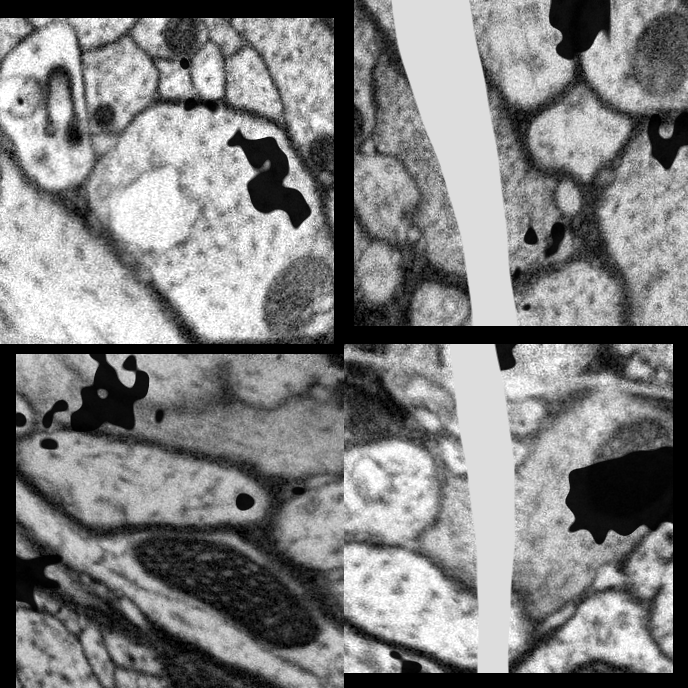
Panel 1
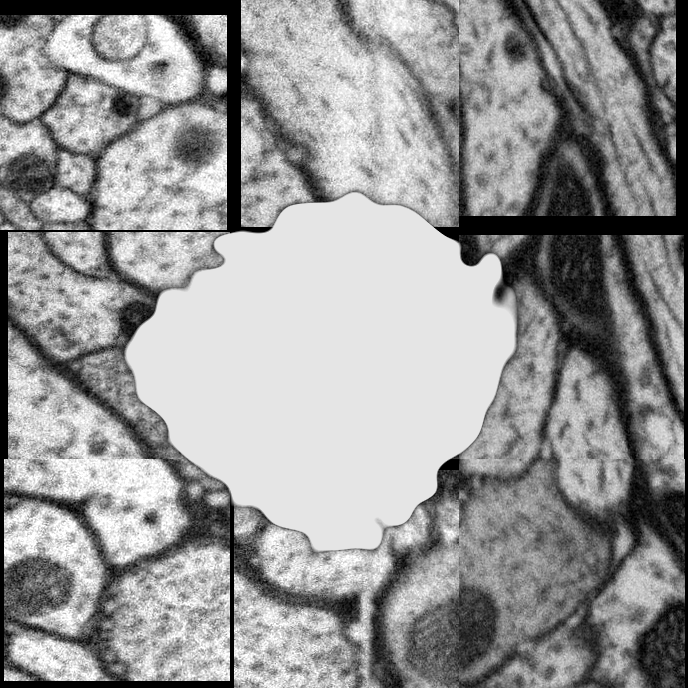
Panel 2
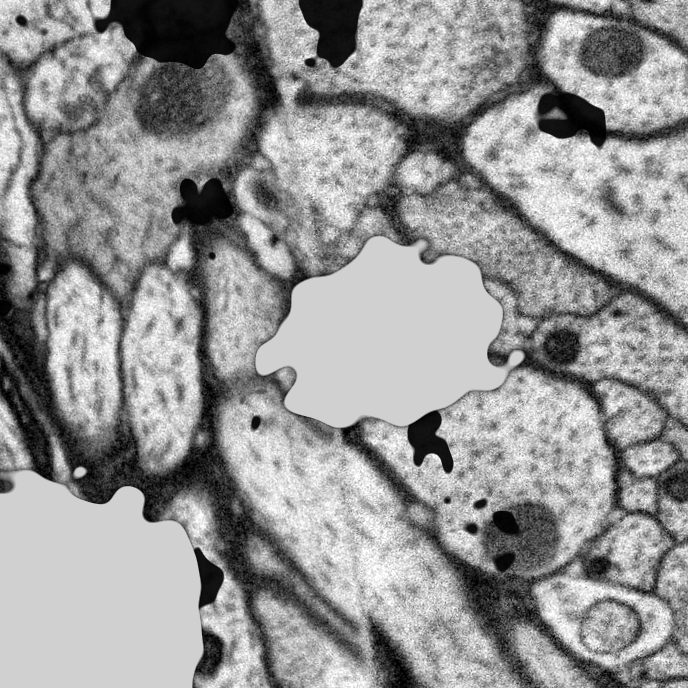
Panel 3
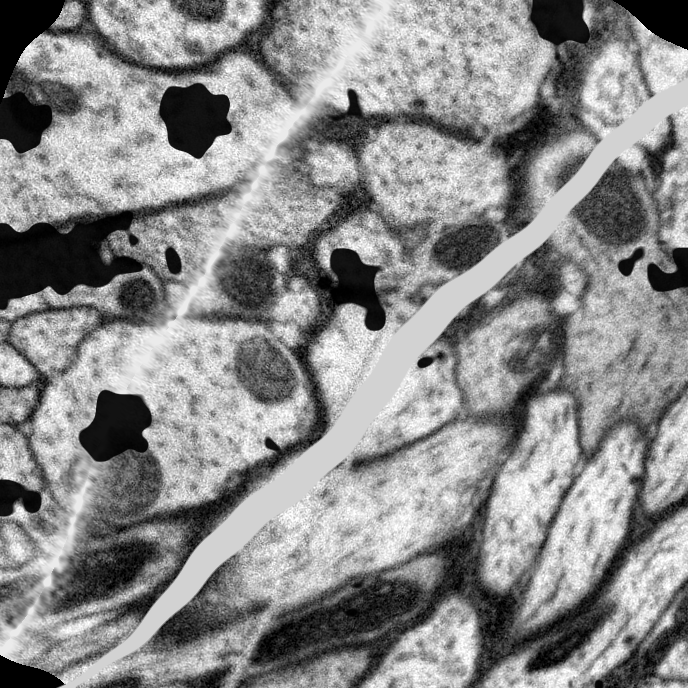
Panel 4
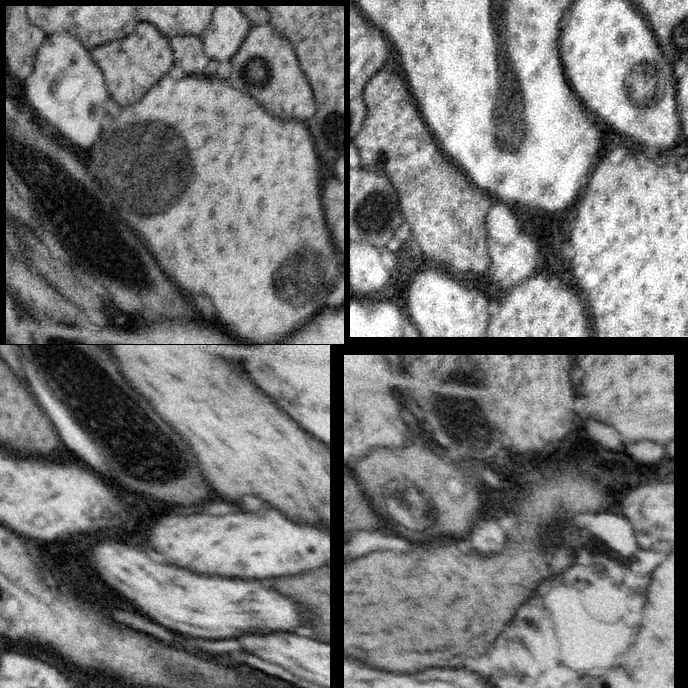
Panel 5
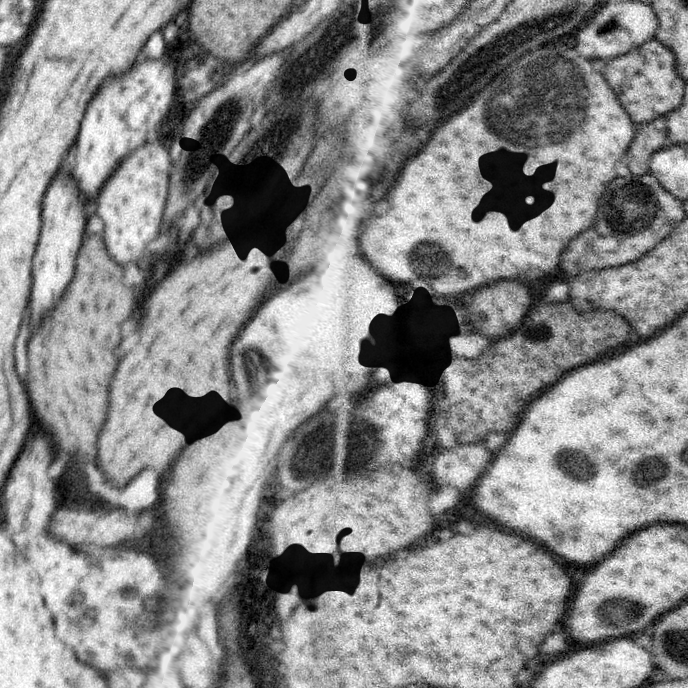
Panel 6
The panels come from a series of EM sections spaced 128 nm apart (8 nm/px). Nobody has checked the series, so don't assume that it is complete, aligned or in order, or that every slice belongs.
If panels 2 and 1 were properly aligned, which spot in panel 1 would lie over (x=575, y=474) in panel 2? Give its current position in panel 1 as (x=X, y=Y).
(x=399, y=585)

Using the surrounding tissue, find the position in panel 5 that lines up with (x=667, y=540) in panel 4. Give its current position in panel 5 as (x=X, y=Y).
(x=277, y=679)

